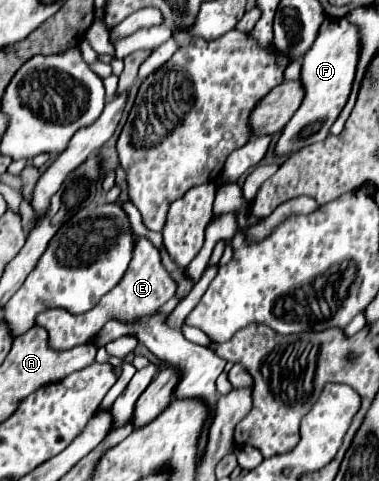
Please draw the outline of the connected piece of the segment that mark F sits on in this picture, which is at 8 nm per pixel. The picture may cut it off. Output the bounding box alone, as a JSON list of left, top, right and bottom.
[276,17,360,155]

